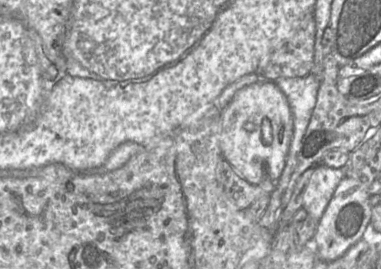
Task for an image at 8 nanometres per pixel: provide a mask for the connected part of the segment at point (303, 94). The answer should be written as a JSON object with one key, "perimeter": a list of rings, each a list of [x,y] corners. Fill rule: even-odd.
{"perimeter":[[[308,74],[296,78],[279,78],[273,82],[286,96],[293,116],[293,135],[285,167],[276,182],[276,189],[280,193],[284,193],[295,169],[301,140],[316,104],[321,74]]]}

